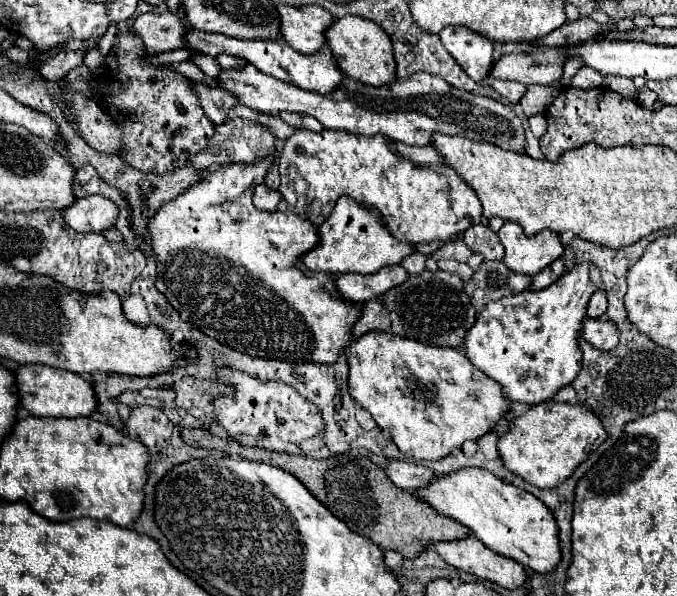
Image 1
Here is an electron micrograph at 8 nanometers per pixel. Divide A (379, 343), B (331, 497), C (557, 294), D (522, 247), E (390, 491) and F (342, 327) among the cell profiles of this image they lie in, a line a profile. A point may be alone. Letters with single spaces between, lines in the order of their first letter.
A
B E
C
D
F

